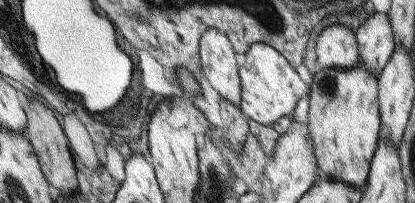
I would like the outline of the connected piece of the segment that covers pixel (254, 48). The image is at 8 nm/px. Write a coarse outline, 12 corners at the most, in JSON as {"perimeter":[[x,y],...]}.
{"perimeter":[[270,45],[238,67],[239,110],[263,125],[290,115],[309,88]]}

